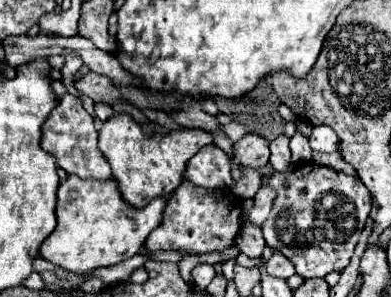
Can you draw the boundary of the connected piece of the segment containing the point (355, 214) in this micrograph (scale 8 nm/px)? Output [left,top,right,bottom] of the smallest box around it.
[262,162,370,278]

